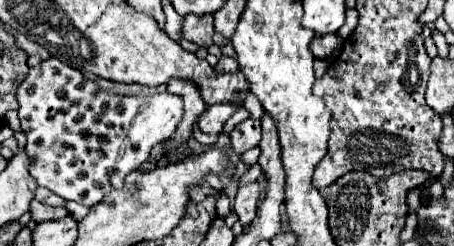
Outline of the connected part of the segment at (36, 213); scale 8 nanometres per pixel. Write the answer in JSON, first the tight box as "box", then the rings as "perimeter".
{"box":[29,201,67,223],"perimeter":[[[31,201],[31,207],[29,207],[29,213],[31,213],[31,221],[35,223],[41,223],[41,221],[57,221],[57,219],[63,219],[67,215],[67,209],[65,207],[49,207],[49,205],[43,205],[39,201]]]}

